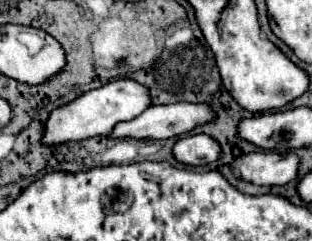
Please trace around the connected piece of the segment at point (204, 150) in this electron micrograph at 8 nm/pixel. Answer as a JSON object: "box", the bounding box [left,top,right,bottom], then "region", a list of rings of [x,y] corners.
{"box":[173,135,219,165],"region":[[[207,135],[181,137],[173,145],[173,157],[183,165],[207,165],[219,159],[219,143]]]}

